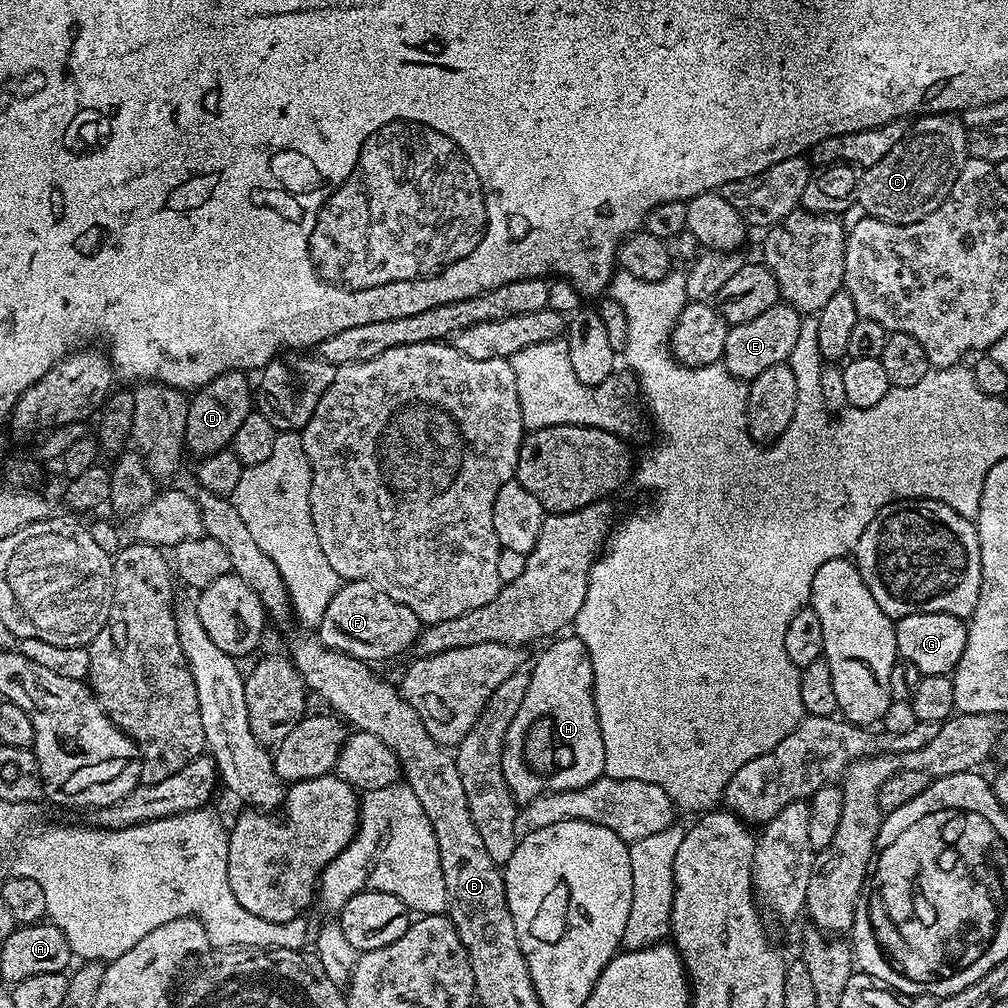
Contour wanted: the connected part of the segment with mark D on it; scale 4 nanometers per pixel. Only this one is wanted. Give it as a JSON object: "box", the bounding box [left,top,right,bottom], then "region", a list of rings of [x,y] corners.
{"box":[184,371,254,458],"region":[[[243,371],[227,372],[204,388],[195,389],[189,399],[189,414],[186,417],[184,447],[196,458],[212,456],[215,452],[225,451],[231,445],[234,434],[238,434],[238,426],[254,411],[254,388],[248,385]]]}

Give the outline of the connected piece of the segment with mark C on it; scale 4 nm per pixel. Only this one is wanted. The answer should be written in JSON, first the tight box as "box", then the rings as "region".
{"box":[854,114,969,224],"region":[[[925,114],[911,121],[908,132],[900,139],[898,146],[886,154],[886,158],[874,162],[874,166],[859,173],[854,193],[855,203],[860,203],[865,208],[863,211],[875,220],[891,224],[913,224],[926,218],[926,214],[934,214],[934,210],[946,202],[950,190],[954,190],[954,182],[958,182],[962,166],[969,158],[968,129],[964,127],[959,115]]]}

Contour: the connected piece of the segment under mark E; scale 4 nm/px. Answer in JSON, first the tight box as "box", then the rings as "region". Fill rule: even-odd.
{"box":[722,302,801,382],"region":[[[778,302],[770,306],[770,310],[758,314],[758,318],[750,318],[750,322],[731,325],[726,334],[726,350],[722,361],[724,369],[734,378],[750,382],[758,378],[762,370],[785,363],[792,356],[801,317],[801,313],[789,304]]]}

